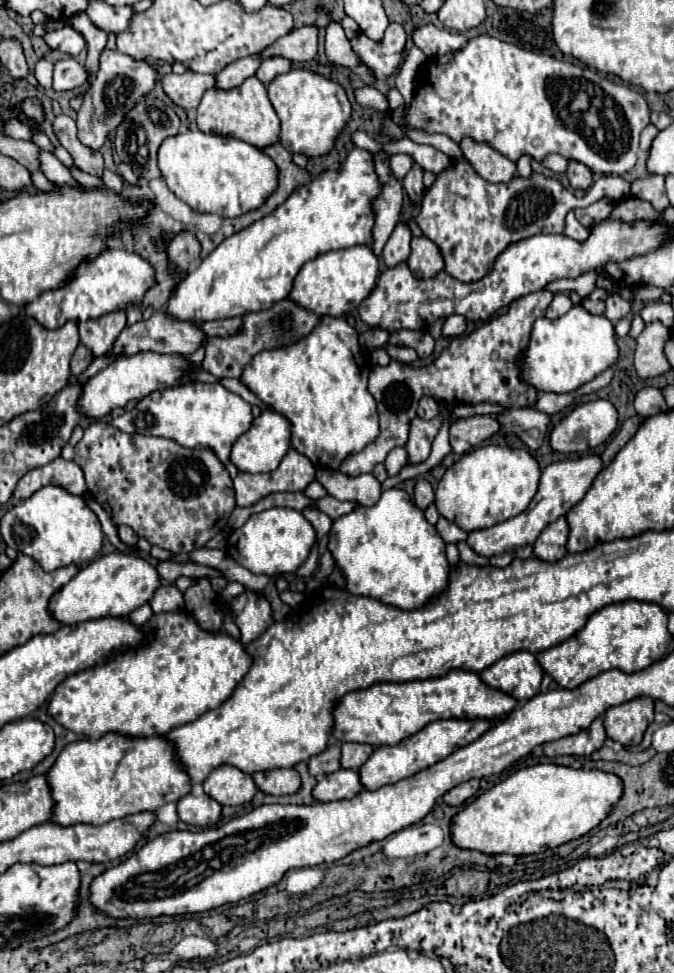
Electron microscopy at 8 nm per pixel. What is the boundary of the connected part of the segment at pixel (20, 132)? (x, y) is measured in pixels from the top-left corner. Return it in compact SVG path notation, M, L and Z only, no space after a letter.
M12 119L12 121L6 121L6 129L4 129L4 135L8 135L8 137L12 137L12 139L22 139L22 141L32 141L32 135L34 135L34 131L42 131L40 127L28 127L28 125L24 125L24 123L20 123L20 121L16 121L16 119Z

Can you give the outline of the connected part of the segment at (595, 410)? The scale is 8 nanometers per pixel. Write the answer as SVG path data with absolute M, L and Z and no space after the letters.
M606 399L570 411L552 431L550 445L560 453L584 453L606 443L618 427L618 413Z

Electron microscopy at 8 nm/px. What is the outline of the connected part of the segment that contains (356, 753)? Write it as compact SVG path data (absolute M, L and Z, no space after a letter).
M342 743L342 767L344 769L354 769L358 771L360 765L370 757L372 745L362 745L362 743Z

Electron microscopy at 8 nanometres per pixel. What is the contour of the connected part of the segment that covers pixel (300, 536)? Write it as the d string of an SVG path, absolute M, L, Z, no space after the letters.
M272 507L262 513L254 513L242 525L240 537L236 541L234 559L252 573L274 577L282 573L294 573L306 561L314 543L316 543L316 531L300 511L288 507Z

